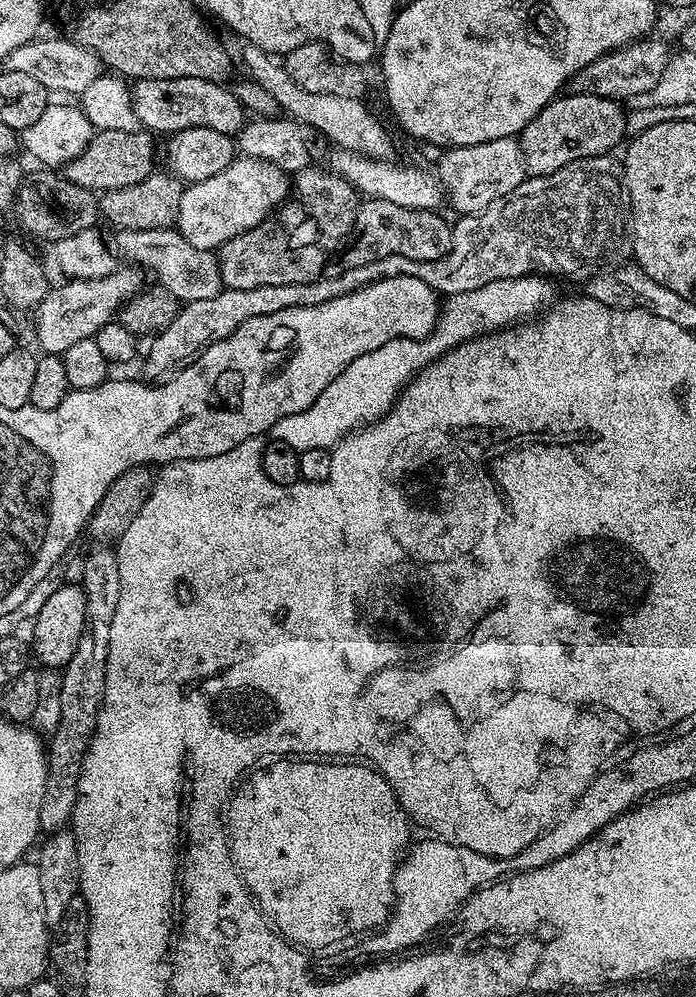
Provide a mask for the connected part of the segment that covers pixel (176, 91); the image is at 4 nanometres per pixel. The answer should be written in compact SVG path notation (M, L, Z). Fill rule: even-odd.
M150 78L131 85L134 114L138 114L141 129L153 134L171 134L191 128L209 128L235 137L246 123L246 109L234 98L228 86L202 78Z

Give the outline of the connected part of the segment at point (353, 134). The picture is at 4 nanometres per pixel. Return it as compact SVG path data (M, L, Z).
M241 43L238 64L244 67L243 75L262 86L266 93L278 102L281 113L293 120L321 132L328 140L337 144L337 149L355 152L357 156L369 156L375 160L387 160L393 154L392 140L388 132L364 109L364 100L355 96L335 96L334 94L314 94L310 90L302 90L294 78L288 76L283 63L275 55L263 52L256 44Z

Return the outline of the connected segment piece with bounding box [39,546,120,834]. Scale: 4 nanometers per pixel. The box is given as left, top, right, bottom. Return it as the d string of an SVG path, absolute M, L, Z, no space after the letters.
M108 546L96 549L97 552L88 552L84 557L82 587L86 594L86 622L82 626L82 638L78 638L74 658L70 658L68 665L62 669L62 718L58 721L58 730L50 734L50 747L47 749L47 786L39 815L40 829L46 834L61 832L71 823L81 767L96 729L100 707L104 705L110 622L114 622L114 610L118 610L120 575L115 551Z

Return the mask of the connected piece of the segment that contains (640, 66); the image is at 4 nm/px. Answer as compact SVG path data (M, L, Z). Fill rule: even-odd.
M652 39L636 40L633 44L627 44L624 48L615 48L613 52L608 52L602 58L590 62L590 66L578 70L572 76L571 91L626 102L638 94L646 94L646 90L654 90L654 86L658 86L658 81L666 70L670 51L668 52L666 41Z

